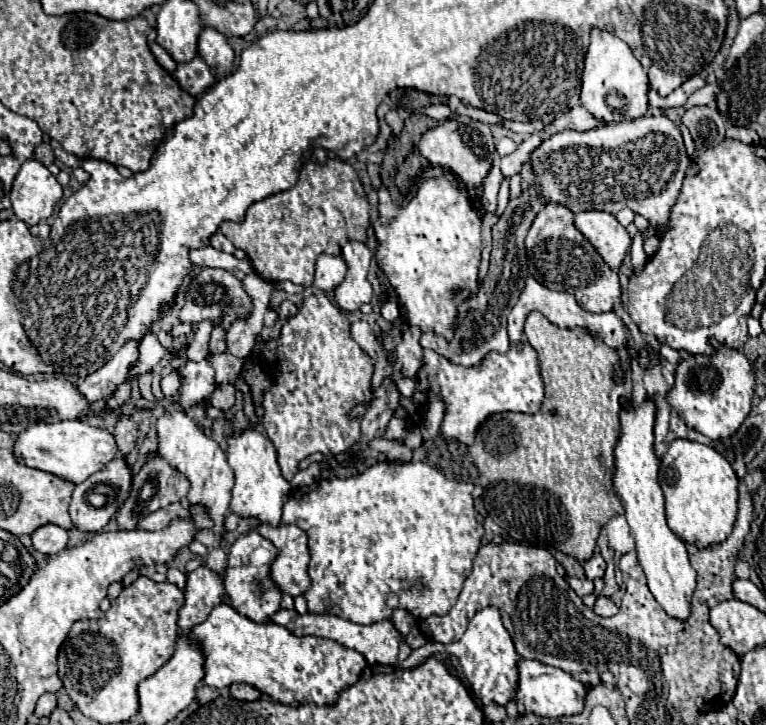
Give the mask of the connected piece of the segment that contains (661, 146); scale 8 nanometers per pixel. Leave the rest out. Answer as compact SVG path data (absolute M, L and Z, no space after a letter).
M648 113L640 119L622 121L614 125L598 125L586 133L560 131L544 139L542 145L536 147L530 155L530 169L540 187L540 195L546 201L560 203L568 207L572 213L592 209L616 213L620 207L628 207L634 213L646 217L652 225L658 227L658 231L666 229L666 217L670 217L670 209L678 199L688 165L690 159L686 155L680 129L674 121L670 121L662 113L660 115Z

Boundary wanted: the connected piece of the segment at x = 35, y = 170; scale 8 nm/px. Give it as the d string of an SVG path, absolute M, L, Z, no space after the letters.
M28 159L22 163L10 193L12 209L20 221L36 225L48 219L60 197L60 183L40 161Z

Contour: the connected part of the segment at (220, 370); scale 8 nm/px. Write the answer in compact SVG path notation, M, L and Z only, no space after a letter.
M228 353L210 355L208 361L212 363L212 367L216 371L216 381L218 383L230 383L234 379L234 375L240 373L240 365L244 363L244 359L238 359L238 357L228 355Z

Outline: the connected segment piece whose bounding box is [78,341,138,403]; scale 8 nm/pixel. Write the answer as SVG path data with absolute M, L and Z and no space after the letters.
M128 341L102 369L88 375L78 385L82 397L86 397L88 403L106 399L126 379L126 369L136 361L136 355L138 355L138 343Z

